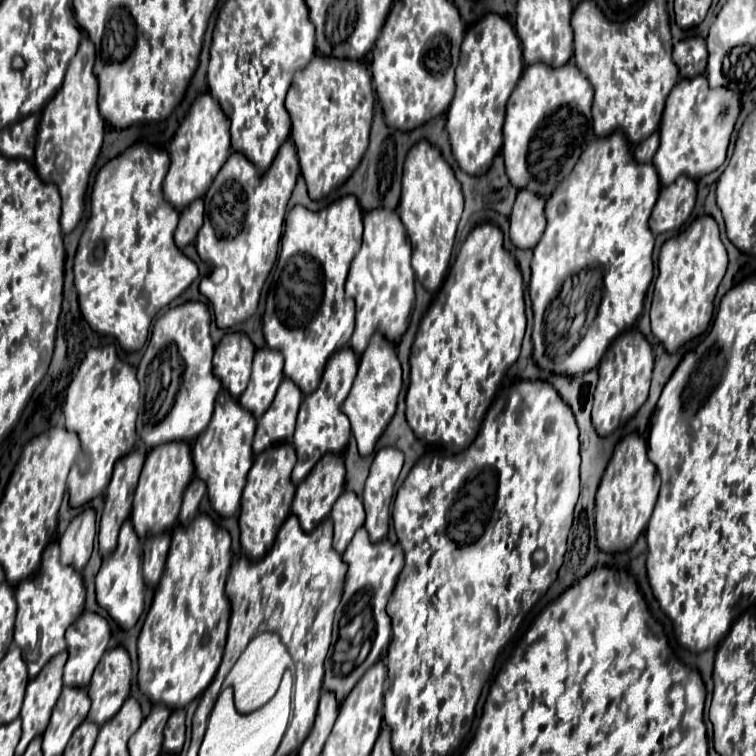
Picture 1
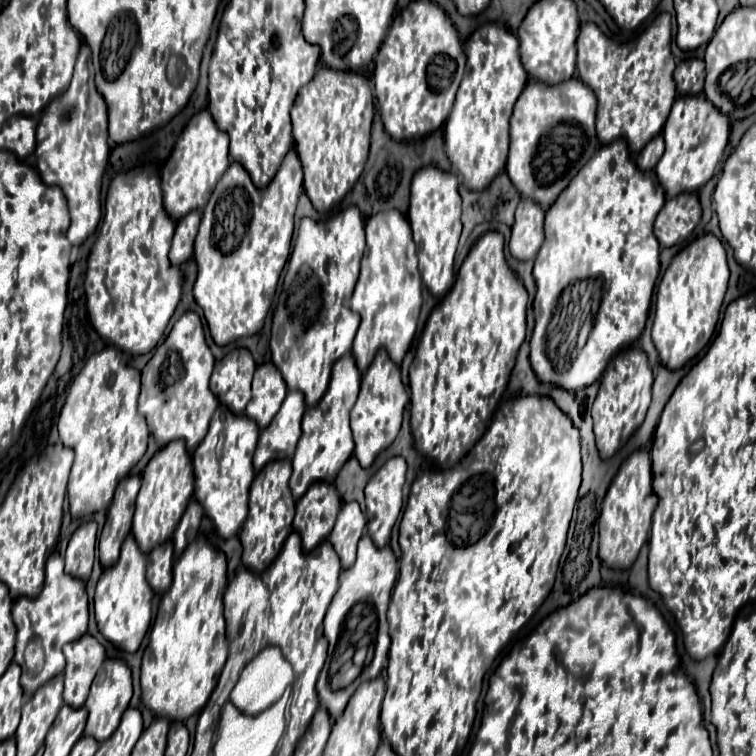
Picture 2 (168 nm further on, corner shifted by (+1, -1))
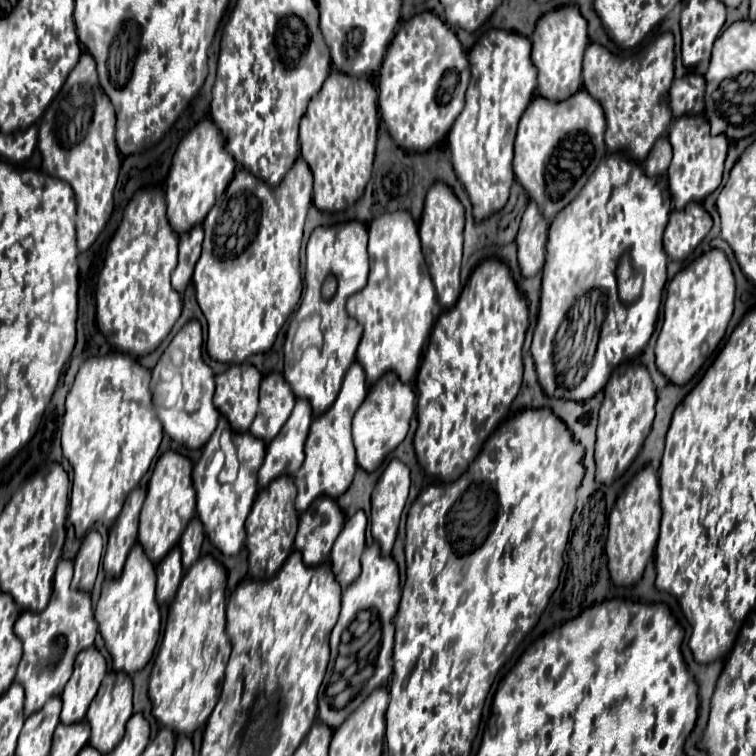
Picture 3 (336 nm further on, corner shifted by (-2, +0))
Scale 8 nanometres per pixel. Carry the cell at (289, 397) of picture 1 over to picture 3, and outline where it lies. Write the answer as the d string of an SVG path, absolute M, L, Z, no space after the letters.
M297 400L293 416L285 422L285 428L269 442L267 454L259 472L259 488L265 488L273 478L281 474L295 474L303 464L303 446L311 424L311 408L307 400Z

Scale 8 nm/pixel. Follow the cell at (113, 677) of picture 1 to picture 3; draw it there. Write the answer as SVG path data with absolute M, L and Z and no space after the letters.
M109 672L93 700L93 704L89 706L87 710L87 720L91 724L91 738L89 738L89 744L93 748L97 748L101 754L107 754L111 752L119 740L123 738L123 732L125 732L125 722L129 720L129 716L133 714L133 682L131 682L131 676L127 672Z

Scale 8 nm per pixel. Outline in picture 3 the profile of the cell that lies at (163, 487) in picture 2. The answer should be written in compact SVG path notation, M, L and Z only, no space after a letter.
M169 450L159 456L151 480L147 484L147 494L139 518L139 542L155 564L165 558L165 554L179 542L185 526L195 516L195 488L191 482L193 464L189 458Z

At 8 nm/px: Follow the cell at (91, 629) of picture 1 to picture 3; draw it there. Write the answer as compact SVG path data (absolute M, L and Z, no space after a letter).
M95 646L81 650L77 654L73 676L69 678L61 694L61 700L63 700L61 722L63 724L81 722L85 718L87 708L91 700L95 698L105 672L107 672L107 662Z

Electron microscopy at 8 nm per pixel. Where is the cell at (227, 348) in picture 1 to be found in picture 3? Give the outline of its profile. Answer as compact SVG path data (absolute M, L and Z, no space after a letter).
M249 362L231 364L215 378L217 390L213 402L237 432L249 430L253 416L257 414L259 382L261 372Z

